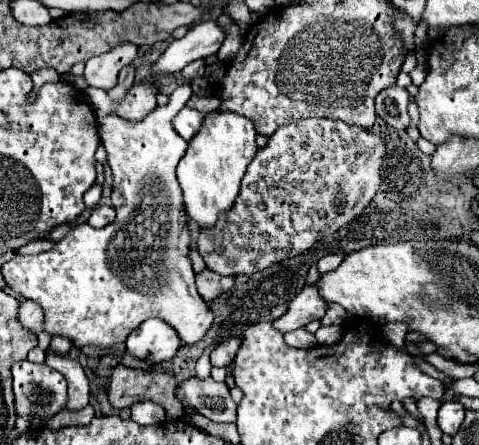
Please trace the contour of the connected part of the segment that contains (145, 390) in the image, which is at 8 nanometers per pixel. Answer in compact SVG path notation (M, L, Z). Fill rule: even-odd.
M120 364L114 368L108 396L110 404L118 410L130 408L134 402L152 400L166 410L168 420L178 420L184 408L174 396L176 386L178 380L174 374L162 370L134 370Z

